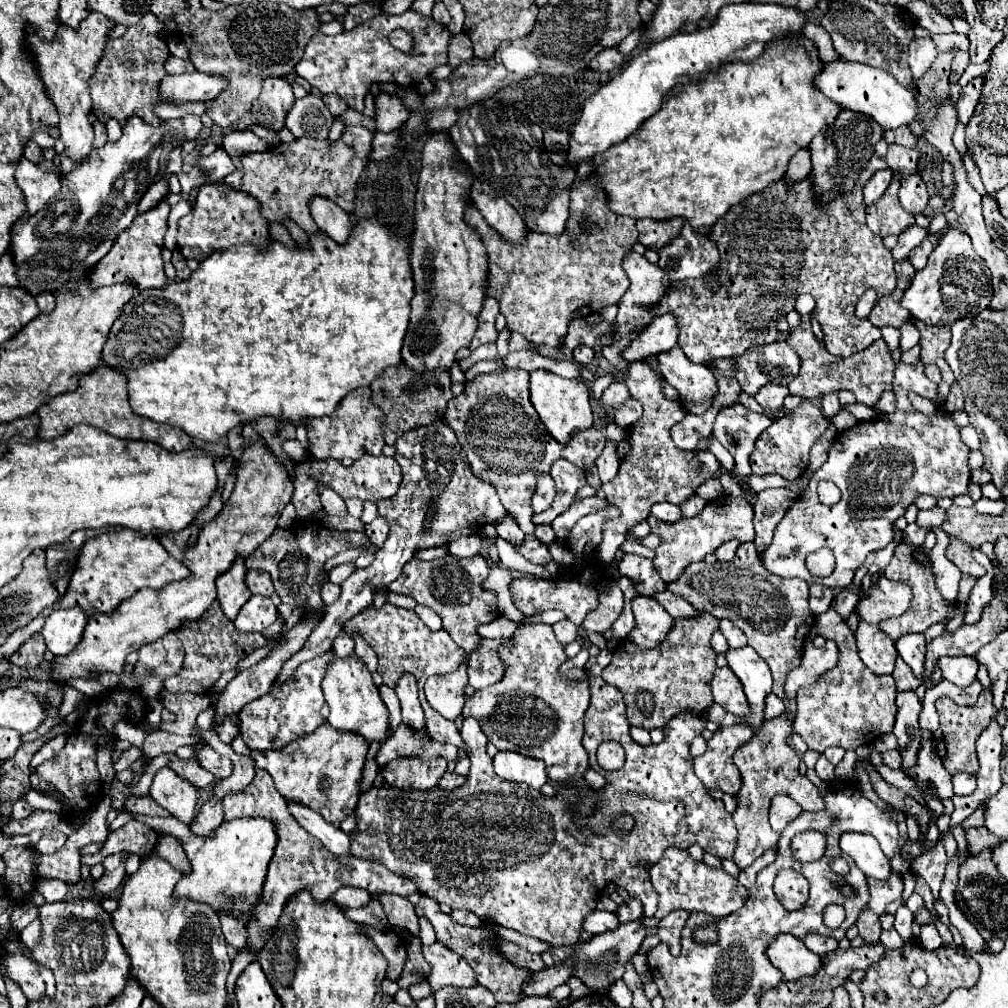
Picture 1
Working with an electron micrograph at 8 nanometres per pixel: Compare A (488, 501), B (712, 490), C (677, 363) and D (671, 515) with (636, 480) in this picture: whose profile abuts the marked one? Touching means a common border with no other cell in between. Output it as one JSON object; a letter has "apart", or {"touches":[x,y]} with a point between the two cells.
{"A":"apart","B":{"touches":[700,484]},"C":{"touches":[682,406]},"D":{"touches":[663,502]}}

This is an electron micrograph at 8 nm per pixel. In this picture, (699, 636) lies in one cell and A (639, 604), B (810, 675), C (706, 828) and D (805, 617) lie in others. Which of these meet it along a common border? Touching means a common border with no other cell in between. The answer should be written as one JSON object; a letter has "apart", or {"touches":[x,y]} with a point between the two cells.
{"A":{"touches":[653,646]},"B":"apart","C":{"touches":[622,697]},"D":{"touches":[711,615]}}

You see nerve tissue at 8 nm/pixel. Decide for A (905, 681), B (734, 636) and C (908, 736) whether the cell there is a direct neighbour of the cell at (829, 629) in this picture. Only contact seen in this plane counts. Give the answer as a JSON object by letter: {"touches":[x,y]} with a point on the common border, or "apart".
{"A":{"touches":[894,682]},"B":"apart","C":{"touches":[896,712]}}

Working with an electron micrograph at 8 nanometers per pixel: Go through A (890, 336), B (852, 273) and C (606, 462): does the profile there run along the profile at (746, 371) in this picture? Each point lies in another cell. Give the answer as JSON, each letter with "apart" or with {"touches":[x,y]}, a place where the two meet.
{"A":"apart","B":{"touches":[759,345]},"C":"apart"}

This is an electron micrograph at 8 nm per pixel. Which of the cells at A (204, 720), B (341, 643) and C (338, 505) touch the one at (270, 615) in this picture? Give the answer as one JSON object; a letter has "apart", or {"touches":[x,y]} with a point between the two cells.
{"A":"apart","B":"apart","C":"apart"}

